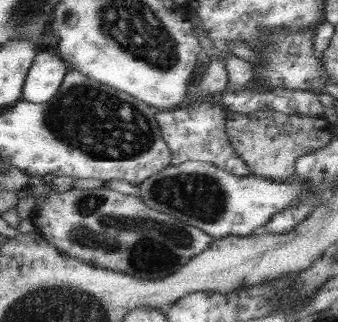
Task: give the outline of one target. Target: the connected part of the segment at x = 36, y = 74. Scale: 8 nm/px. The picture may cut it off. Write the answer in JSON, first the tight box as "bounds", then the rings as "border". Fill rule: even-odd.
{"bounds":[21,48,69,103],"border":[[[42,48],[26,75],[21,99],[32,103],[46,103],[56,95],[69,70],[58,55],[52,55]]]}

